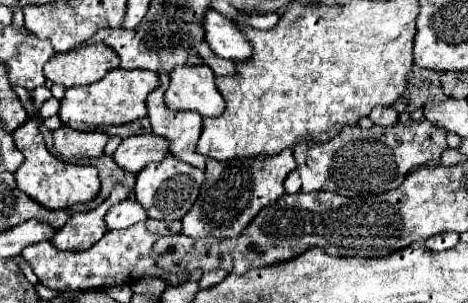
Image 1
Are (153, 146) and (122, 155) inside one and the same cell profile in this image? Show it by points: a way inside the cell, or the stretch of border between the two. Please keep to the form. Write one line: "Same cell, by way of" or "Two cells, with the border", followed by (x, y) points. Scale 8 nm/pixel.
Same cell, by way of (142, 151), (133, 159)

